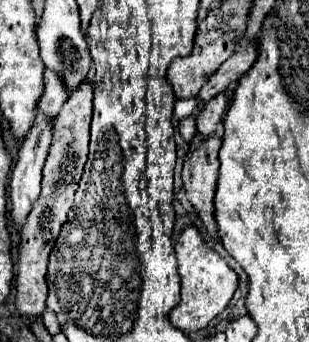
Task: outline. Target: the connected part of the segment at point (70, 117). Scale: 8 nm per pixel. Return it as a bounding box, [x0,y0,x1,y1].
[16,77,92,319]

